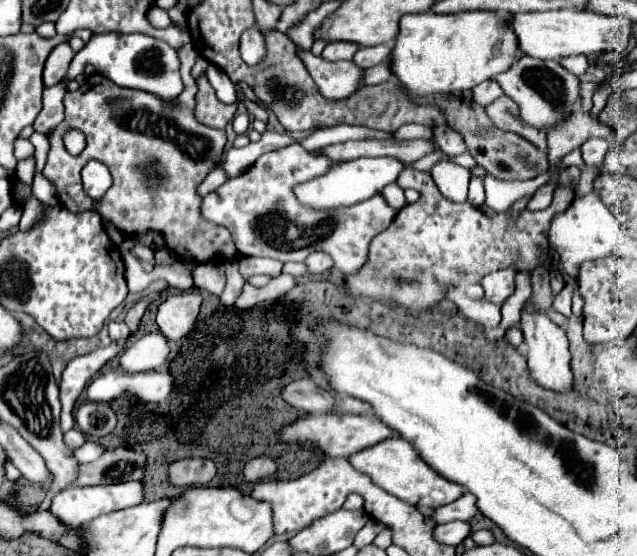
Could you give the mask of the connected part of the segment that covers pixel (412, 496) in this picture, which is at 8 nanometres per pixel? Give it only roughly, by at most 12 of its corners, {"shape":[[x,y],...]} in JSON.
{"shape":[[399,436],[351,454],[375,486],[419,508],[463,494]]}

